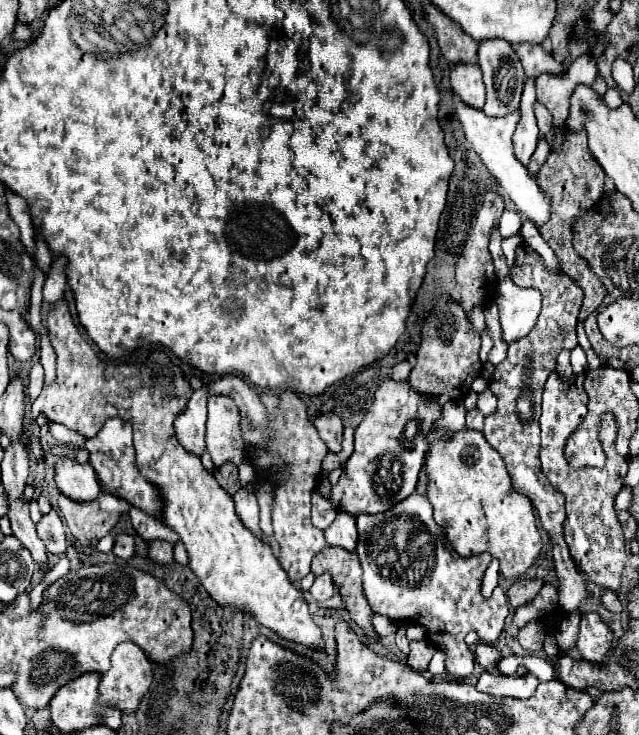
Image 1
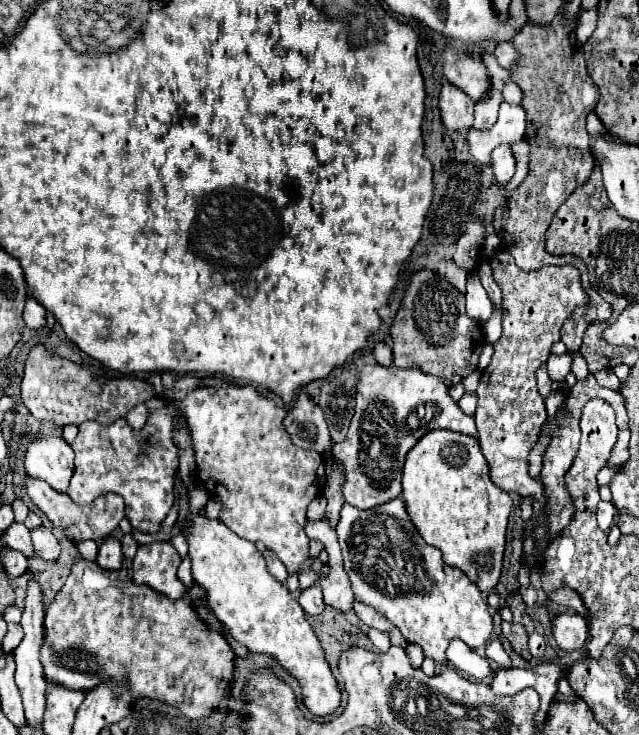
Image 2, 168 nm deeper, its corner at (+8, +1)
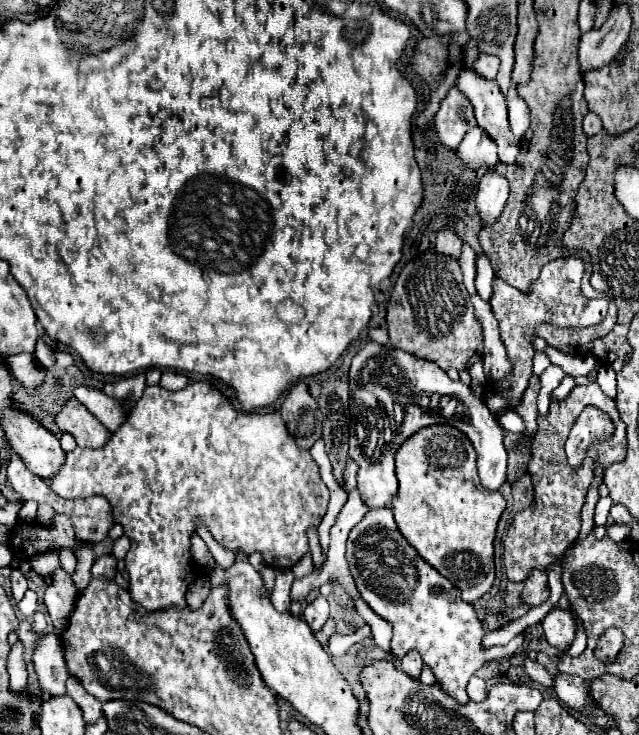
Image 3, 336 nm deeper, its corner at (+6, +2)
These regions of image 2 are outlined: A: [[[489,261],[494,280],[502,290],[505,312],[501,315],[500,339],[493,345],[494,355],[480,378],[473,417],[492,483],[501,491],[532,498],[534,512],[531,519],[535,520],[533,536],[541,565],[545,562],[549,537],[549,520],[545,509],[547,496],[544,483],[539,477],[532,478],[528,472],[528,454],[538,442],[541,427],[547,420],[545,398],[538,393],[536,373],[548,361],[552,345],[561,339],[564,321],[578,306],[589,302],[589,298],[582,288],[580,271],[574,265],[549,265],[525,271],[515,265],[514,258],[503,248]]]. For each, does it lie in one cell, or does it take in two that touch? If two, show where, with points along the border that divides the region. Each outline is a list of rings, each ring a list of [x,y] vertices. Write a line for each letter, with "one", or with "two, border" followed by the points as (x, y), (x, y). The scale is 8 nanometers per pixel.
A: one

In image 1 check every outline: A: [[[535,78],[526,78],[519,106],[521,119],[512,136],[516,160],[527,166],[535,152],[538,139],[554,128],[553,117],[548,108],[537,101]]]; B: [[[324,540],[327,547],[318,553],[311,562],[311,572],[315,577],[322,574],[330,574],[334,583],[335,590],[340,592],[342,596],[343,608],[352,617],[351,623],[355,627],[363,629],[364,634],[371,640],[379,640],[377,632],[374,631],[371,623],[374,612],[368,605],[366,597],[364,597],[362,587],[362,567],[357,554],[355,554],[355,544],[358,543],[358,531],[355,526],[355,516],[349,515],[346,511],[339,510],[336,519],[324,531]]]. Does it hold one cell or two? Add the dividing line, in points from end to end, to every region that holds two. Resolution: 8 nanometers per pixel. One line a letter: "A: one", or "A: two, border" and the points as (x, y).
A: two, border (536, 99), (533, 102), (532, 108), (539, 137)
B: two, border (327, 546), (340, 546), (343, 549), (354, 552)

